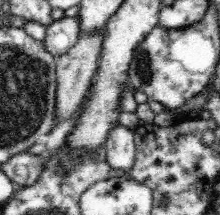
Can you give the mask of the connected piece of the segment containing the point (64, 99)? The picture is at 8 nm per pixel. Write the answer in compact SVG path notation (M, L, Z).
M108 21L103 25L91 27L91 30L83 30L77 44L66 53L55 55L57 64L57 95L59 95L59 108L61 119L69 118L80 104L87 90L91 88L95 74L101 65L101 58L105 53L107 43Z

